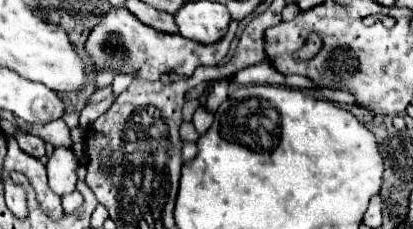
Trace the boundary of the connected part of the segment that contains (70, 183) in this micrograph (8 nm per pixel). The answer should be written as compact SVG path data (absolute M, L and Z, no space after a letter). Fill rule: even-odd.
M55 147L55 153L47 161L49 187L51 187L51 191L55 191L55 195L63 197L63 195L75 191L77 165L79 165L79 161L71 149Z

